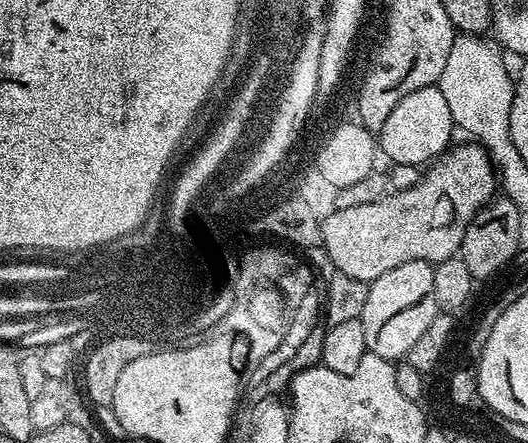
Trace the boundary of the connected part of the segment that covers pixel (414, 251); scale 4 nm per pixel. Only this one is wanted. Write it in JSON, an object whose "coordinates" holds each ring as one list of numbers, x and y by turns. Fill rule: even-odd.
{"coordinates":[[465,141,469,143,461,143,450,146,441,155,438,155,436,159,432,160,424,168,425,176,418,181,414,187,409,187,406,191,397,191,392,193,386,193,382,195,379,201,374,203,368,203,367,205,355,205,354,207,337,207,333,209,333,212,329,216,322,218,321,222,321,242,323,244,323,250,329,254,329,259,334,263,336,270,348,277,358,278,359,281,370,284,374,279,383,277,383,273,387,273,387,269,395,269,395,265,403,265,407,261,427,261,434,265,447,261,448,259,454,258,460,252,461,242,463,241,463,233,467,229,467,225,471,225,471,221,481,211,481,208,489,202,490,199,494,198,499,191,499,176,493,166,493,160,489,157,489,152,476,141]]}

